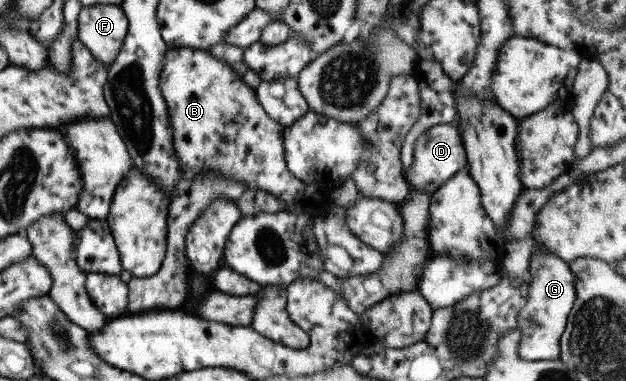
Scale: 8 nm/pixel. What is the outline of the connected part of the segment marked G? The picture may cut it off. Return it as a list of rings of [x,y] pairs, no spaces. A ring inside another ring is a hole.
[[[536,252],[529,262],[530,288],[528,300],[518,313],[517,321],[521,330],[518,356],[527,361],[556,360],[561,355],[560,342],[566,330],[570,310],[575,301],[575,276],[569,263],[552,252]]]

